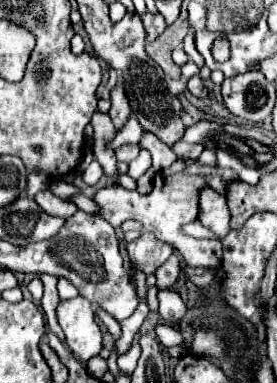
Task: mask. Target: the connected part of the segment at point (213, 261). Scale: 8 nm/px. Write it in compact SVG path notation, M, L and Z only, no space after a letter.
M177 160L163 172L155 174L153 180L153 190L143 196L139 192L125 190L121 186L107 186L101 188L95 196L93 202L99 206L97 216L113 224L115 228L121 226L129 218L137 220L143 224L147 232L151 232L157 240L171 244L185 260L189 266L203 266L209 270L219 270L221 268L221 242L219 240L195 240L187 234L183 234L181 226L195 222L199 218L199 192L205 188L215 190L217 194L227 194L229 184L237 182L239 176L231 168L219 168L219 166L205 166L199 160Z

